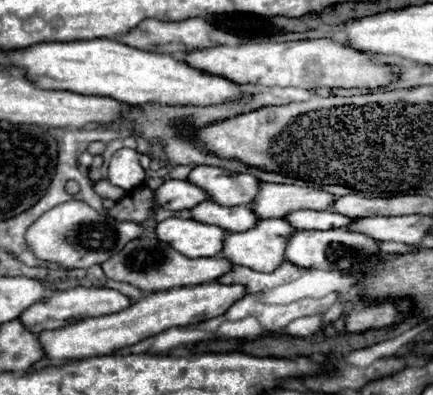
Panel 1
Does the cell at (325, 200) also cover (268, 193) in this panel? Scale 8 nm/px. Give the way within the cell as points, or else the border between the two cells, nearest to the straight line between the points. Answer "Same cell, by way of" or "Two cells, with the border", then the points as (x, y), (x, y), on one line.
Same cell, by way of (296, 194)

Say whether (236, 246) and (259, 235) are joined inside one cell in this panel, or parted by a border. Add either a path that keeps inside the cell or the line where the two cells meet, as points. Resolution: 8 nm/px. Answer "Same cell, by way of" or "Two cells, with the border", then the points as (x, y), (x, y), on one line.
Same cell, by way of (247, 238)

